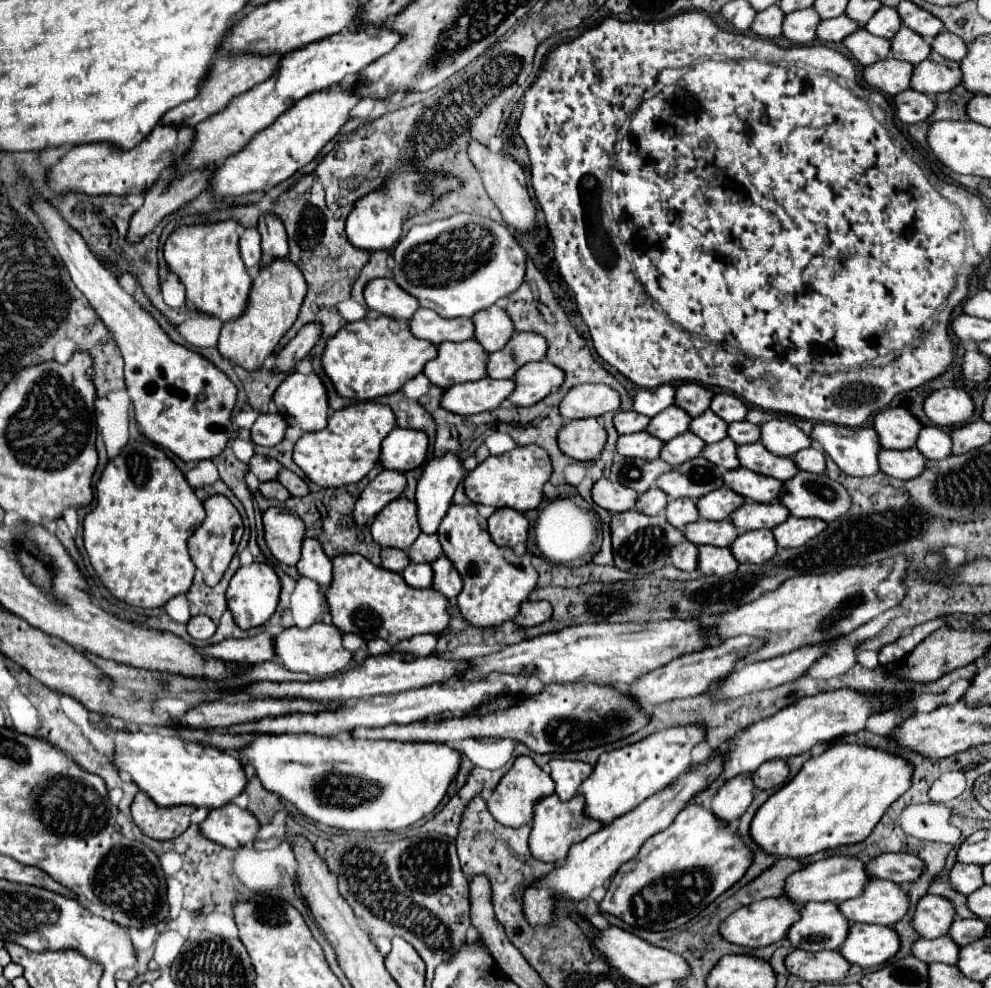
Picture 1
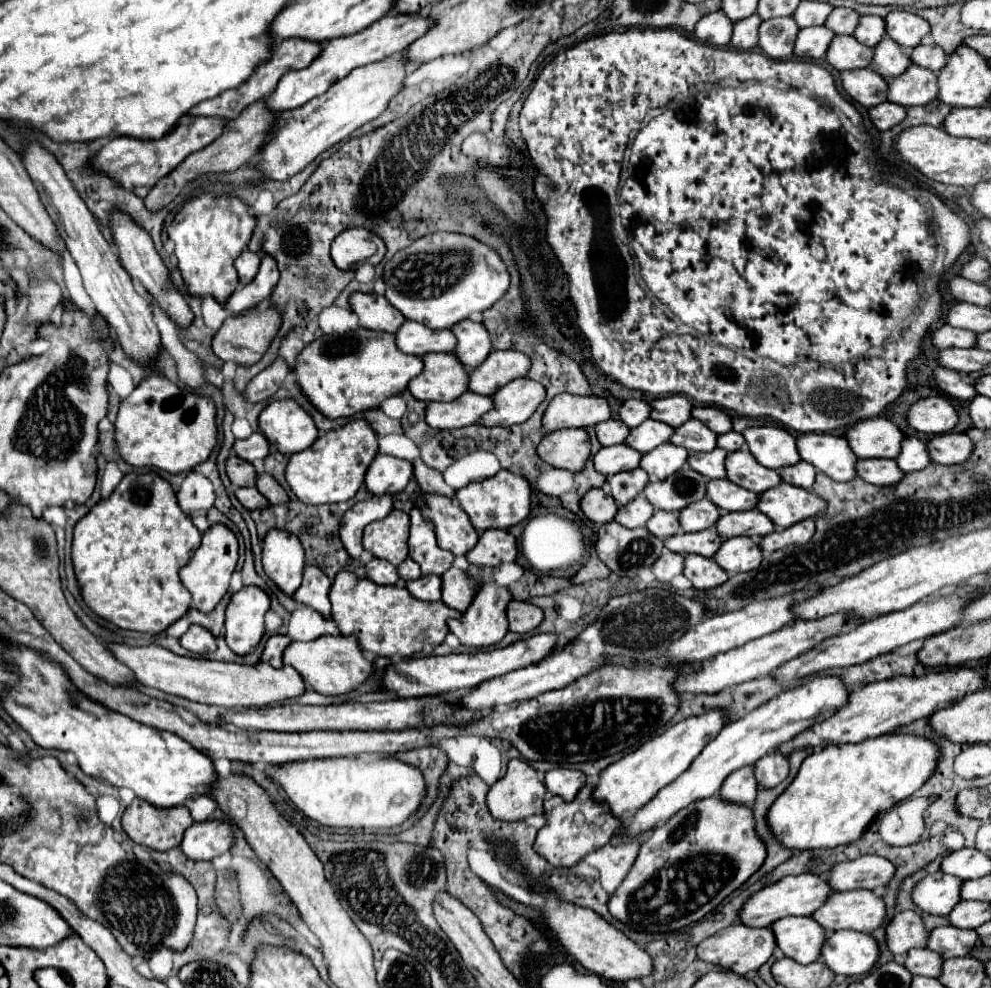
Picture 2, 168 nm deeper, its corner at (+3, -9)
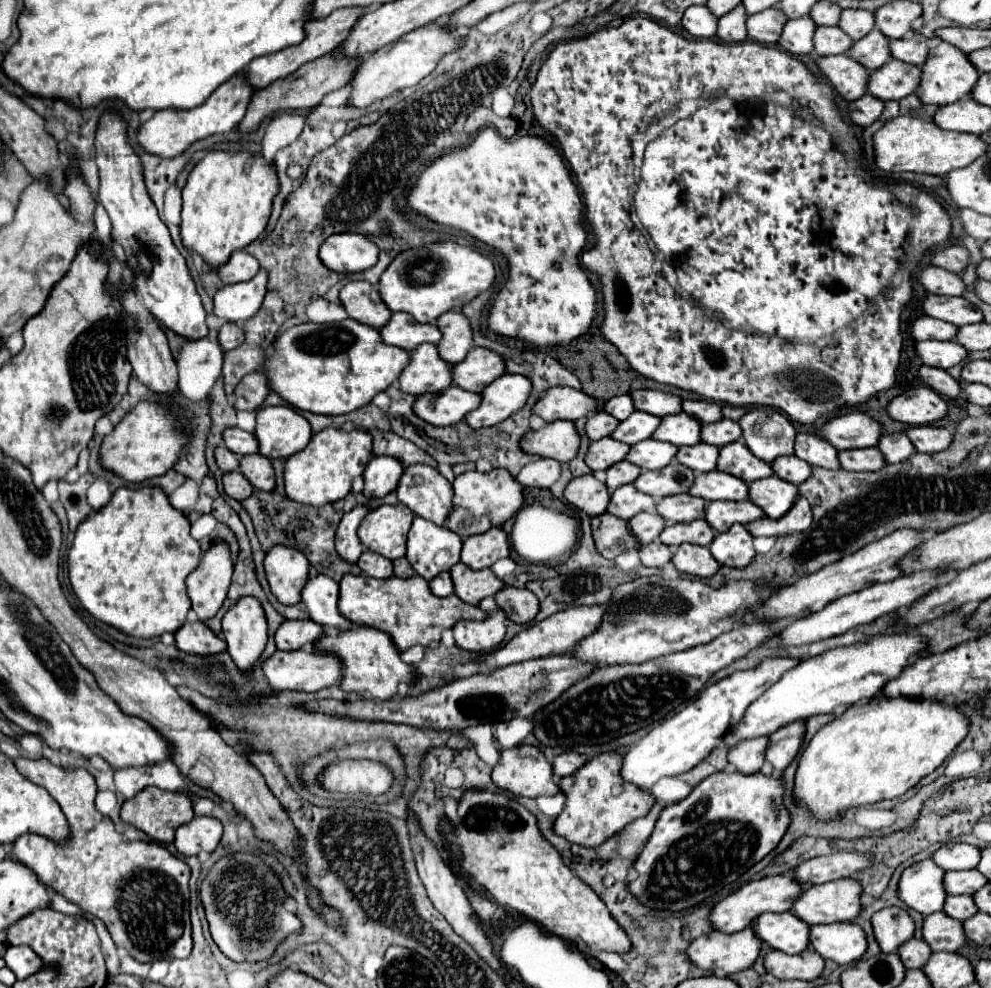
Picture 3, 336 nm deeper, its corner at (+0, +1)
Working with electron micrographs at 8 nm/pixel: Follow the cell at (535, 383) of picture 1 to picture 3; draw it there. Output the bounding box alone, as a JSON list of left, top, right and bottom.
[466,373,532,427]

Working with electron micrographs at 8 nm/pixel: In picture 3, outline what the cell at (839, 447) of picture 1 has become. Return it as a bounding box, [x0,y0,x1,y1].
[794,433,838,469]

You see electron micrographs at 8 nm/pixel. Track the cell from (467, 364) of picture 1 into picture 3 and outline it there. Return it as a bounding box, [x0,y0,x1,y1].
[398,343,452,395]

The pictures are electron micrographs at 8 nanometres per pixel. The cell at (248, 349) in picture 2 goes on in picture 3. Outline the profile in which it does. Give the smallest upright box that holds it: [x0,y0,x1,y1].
[218,323,244,351]

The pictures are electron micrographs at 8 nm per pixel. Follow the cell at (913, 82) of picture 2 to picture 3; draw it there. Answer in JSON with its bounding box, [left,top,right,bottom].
[868,59,922,101]

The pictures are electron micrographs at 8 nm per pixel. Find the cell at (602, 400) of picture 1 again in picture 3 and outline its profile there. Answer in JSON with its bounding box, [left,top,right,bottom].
[532,387,596,423]

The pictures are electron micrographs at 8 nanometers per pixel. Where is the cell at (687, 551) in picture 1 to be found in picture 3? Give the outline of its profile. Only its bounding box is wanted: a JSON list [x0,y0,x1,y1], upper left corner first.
[638,543,672,567]

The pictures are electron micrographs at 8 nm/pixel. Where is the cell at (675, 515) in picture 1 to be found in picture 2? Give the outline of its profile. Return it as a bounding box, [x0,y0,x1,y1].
[645,511,681,539]

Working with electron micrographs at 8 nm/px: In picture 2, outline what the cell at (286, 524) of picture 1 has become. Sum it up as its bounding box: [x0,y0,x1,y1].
[263,529,303,597]

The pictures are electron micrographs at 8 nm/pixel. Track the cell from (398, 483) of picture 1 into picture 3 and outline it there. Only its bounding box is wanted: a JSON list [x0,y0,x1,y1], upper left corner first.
[336,505,370,563]

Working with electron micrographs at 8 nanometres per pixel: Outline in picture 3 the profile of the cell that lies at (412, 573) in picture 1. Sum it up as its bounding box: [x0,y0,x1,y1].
[430,571,454,597]

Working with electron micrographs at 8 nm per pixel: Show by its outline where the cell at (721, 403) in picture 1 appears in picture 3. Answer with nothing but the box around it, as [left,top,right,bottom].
[682,399,722,423]

